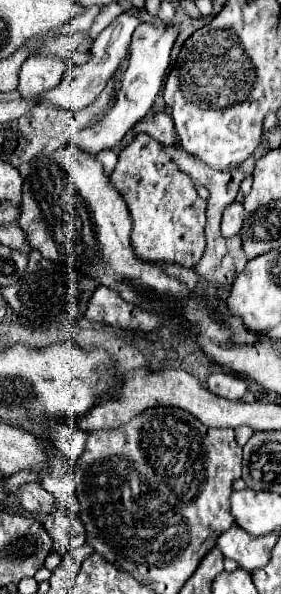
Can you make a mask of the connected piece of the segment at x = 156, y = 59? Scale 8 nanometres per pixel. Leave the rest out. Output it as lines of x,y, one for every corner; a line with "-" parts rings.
142,23
136,27
132,35
132,45
130,45
130,63
122,77
120,91
116,95
116,105
102,121
98,121
90,129
84,129
76,137
82,149
86,149
88,153
100,153
104,149
114,149
120,143
120,139
126,135
126,131
132,129
132,125
138,123
152,109
154,97
164,85
164,77
170,67
170,51
174,47
176,37
178,37
178,25
174,23
158,25
158,27
154,27
154,23

